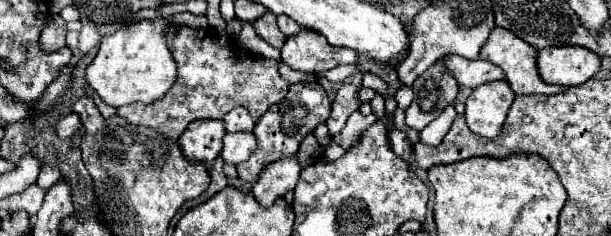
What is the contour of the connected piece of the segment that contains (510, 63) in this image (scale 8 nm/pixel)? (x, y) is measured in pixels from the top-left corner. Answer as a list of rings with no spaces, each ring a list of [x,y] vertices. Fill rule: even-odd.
[[[496,26],[492,32],[490,32],[490,38],[486,40],[484,48],[480,48],[480,58],[500,66],[504,72],[506,72],[506,78],[510,82],[510,88],[514,90],[514,94],[560,94],[564,92],[562,86],[550,86],[550,84],[544,84],[540,80],[540,74],[536,70],[536,50],[530,46],[530,44],[524,44],[524,40],[520,40],[518,36],[514,36],[512,32]]]

